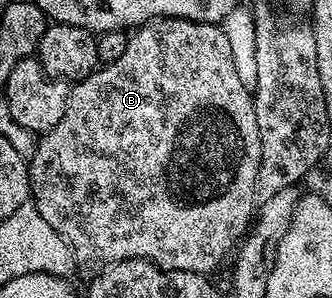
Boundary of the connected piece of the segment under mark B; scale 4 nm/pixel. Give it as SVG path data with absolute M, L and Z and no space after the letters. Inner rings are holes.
M151 19L144 23L142 27L134 28L130 32L125 53L117 57L117 61L104 63L89 77L72 82L70 84L71 92L65 101L65 113L53 129L42 132L41 138L36 142L35 151L29 156L29 170L31 172L31 199L35 207L39 210L41 217L49 223L71 247L75 255L76 268L81 272L91 271L98 273L111 263L125 261L126 259L147 259L151 263L156 263L166 271L192 271L198 275L210 276L211 271L215 271L223 263L223 258L230 256L236 248L237 242L245 235L253 221L253 216L257 211L257 188L259 185L259 166L261 165L261 133L257 129L257 113L255 112L255 100L252 92L247 91L241 85L240 78L237 77L236 66L233 63L233 52L229 47L229 40L223 32L222 26L217 23L198 23L188 19Z

